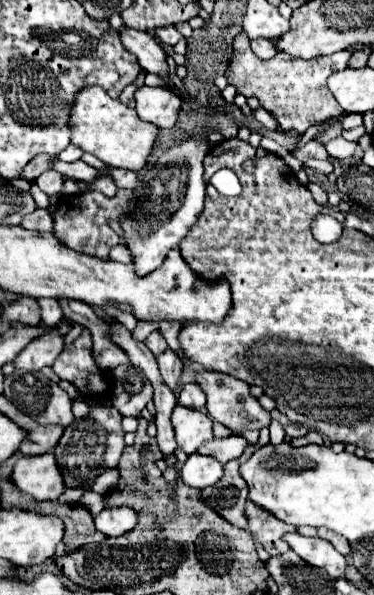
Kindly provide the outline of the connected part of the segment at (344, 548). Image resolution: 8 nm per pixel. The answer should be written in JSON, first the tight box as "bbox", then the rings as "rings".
{"bbox":[318,528,350,556],"rings":[[[318,528],[318,536],[324,538],[324,540],[328,540],[328,542],[332,542],[334,548],[336,548],[340,554],[344,554],[344,556],[350,554],[350,544],[346,542],[346,538],[344,538],[342,534],[336,534],[336,532],[328,530],[328,528]]]}

